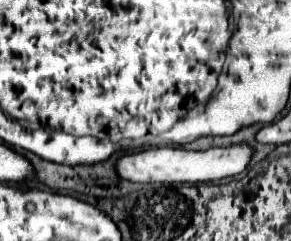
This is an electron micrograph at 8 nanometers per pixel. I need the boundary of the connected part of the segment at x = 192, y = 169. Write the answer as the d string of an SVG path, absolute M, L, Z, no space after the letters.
M246 144L230 148L208 148L204 152L190 152L182 148L148 148L138 154L126 154L116 160L116 176L128 182L210 182L240 174L252 156Z

